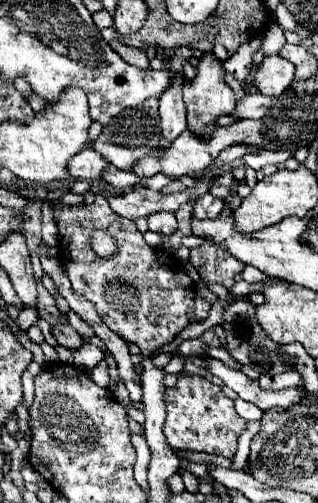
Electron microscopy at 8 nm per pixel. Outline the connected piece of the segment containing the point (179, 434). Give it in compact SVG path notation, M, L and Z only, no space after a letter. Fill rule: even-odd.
M180 375L176 387L166 389L166 443L178 449L192 449L204 453L216 453L226 459L234 459L238 437L246 429L246 421L236 413L234 401L228 399L222 389L200 375Z

